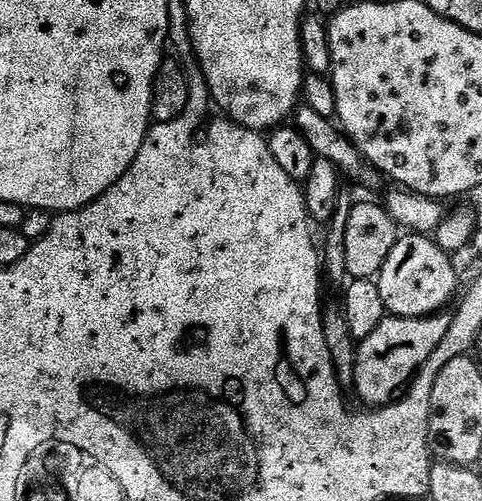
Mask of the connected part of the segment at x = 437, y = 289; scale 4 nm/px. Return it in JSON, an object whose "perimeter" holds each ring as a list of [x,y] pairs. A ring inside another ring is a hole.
{"perimeter":[[[422,233],[402,235],[380,270],[376,284],[388,315],[413,318],[436,315],[456,297],[457,272],[452,257],[436,246],[432,237]]]}

